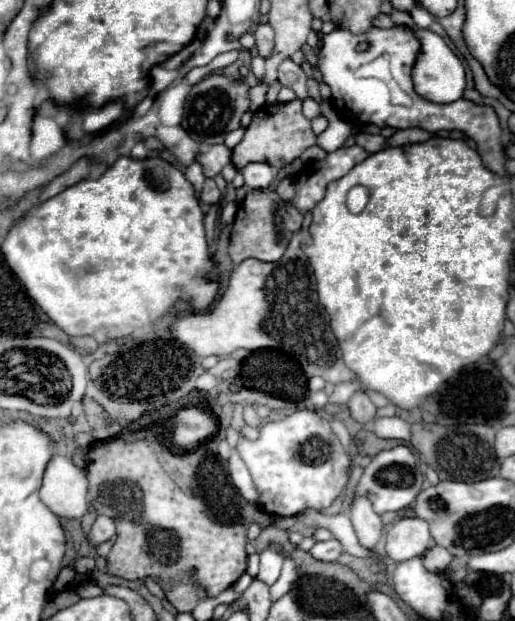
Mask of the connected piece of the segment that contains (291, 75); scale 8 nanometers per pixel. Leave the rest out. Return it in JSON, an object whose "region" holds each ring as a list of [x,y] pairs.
{"region":[[[287,59],[287,61],[283,61],[283,63],[279,65],[279,81],[281,81],[281,85],[293,89],[295,95],[297,95],[301,101],[307,97],[307,87],[305,87],[307,77],[305,77],[303,69],[301,69],[297,63],[293,63],[291,59]]]}

